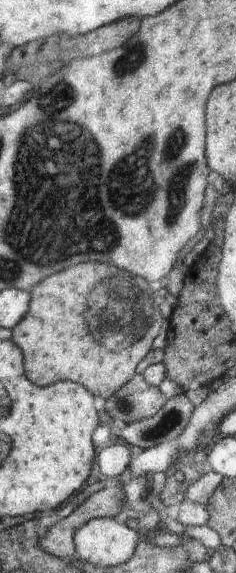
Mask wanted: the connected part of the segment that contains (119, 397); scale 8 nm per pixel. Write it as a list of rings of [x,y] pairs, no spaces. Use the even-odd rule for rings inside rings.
[[[136,373],[106,399],[105,410],[114,421],[127,425],[156,414],[165,402],[158,387],[148,384],[141,374]]]

